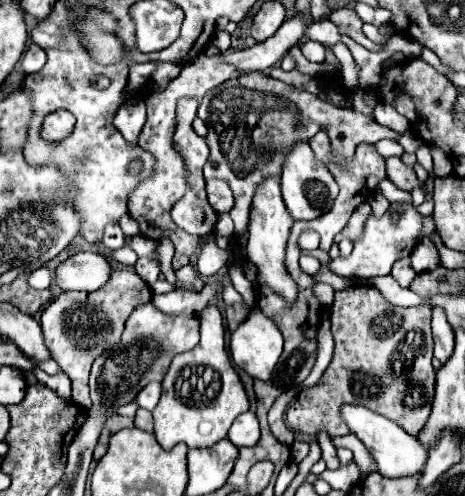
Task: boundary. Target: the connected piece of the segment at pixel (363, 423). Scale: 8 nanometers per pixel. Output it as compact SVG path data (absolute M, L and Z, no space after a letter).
M342 405L340 415L342 415L342 421L348 425L350 433L354 433L364 443L364 447L372 455L376 469L382 477L406 477L406 475L412 475L412 473L418 473L424 469L428 451L420 445L420 441L416 437L408 435L394 421L382 417L376 411L360 407L360 405Z

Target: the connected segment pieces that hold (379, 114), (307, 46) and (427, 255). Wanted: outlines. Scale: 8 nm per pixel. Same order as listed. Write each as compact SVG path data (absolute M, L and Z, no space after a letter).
M380 103L376 105L374 109L374 115L376 115L376 121L380 125L386 125L398 133L406 133L408 131L408 119L404 115L400 115L394 105L388 105L388 103Z
M302 41L298 47L300 47L302 55L304 55L308 61L312 61L312 63L322 63L322 61L324 61L326 49L324 49L320 43L316 43L316 41Z
M422 237L420 243L416 243L416 249L410 255L410 259L412 259L412 267L416 273L430 271L440 265L440 255L428 237Z

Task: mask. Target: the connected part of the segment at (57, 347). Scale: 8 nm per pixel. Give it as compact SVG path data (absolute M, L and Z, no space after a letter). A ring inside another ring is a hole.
M114 269L110 273L110 279L104 283L102 289L86 293L86 291L62 291L52 299L52 303L42 311L40 327L44 335L44 343L52 355L52 359L58 363L62 373L66 373L72 381L72 401L76 401L80 407L90 409L90 395L88 395L88 377L90 367L96 357L104 353L106 347L114 347L120 341L120 335L124 331L124 323L130 317L130 313L140 307L142 303L148 303L152 299L152 289L134 273L126 269ZM68 313L94 313L108 321L108 329L102 331L102 337L96 339L94 345L88 347L90 339L78 339L74 331L68 331L64 327L64 319Z

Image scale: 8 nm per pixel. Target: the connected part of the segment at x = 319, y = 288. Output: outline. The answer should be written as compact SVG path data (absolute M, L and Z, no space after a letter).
M316 285L314 287L314 295L318 297L318 301L326 307L332 305L332 297L334 297L334 289L330 285Z

